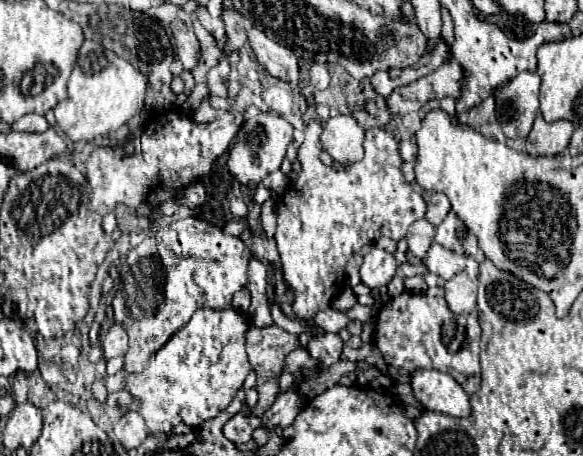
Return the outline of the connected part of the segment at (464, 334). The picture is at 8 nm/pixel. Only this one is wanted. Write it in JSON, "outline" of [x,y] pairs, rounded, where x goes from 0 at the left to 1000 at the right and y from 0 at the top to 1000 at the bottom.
{"outline":[[[690,640],[659,667],[645,697],[645,759],[666,803],[693,807],[700,820],[744,807],[772,820],[786,842],[796,842],[803,825],[823,820],[823,732],[816,689],[782,693],[768,680],[762,654],[734,645]]]}

